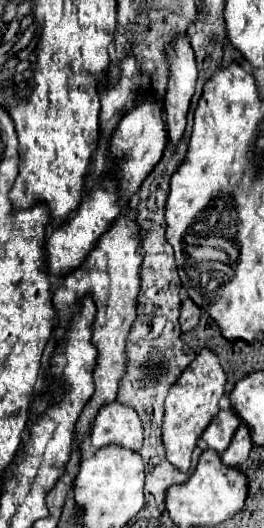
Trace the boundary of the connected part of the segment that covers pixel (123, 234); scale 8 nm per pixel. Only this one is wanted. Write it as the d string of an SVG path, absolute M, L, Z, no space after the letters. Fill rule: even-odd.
M125 206L123 214L113 222L109 232L105 232L99 238L97 246L89 252L85 264L73 270L71 274L63 276L63 286L53 296L53 304L61 318L55 338L63 336L67 322L79 310L81 296L89 294L97 306L97 316L93 322L93 344L99 350L99 358L95 366L95 394L83 408L81 418L77 422L77 446L83 440L83 436L89 432L89 426L97 416L99 408L115 400L119 382L125 374L125 340L135 320L135 306L137 306L137 294L139 294L139 268L141 268L141 234L135 222L135 214L137 214L135 208Z

